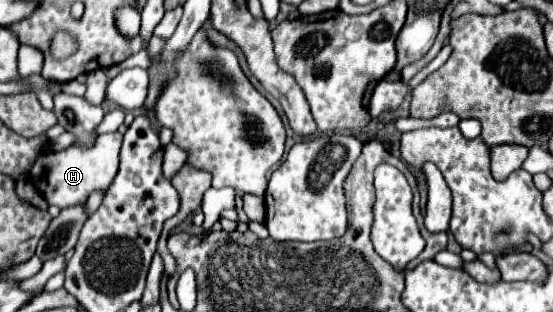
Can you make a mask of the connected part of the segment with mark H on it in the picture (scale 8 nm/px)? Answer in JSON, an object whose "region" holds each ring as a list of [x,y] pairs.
{"region":[[[118,131],[101,134],[97,137],[95,145],[91,148],[67,147],[65,151],[53,153],[43,151],[39,161],[41,163],[41,177],[39,177],[39,191],[49,205],[57,207],[71,207],[75,203],[85,203],[89,193],[95,189],[107,191],[111,181],[119,168],[119,154],[123,135]]]}

